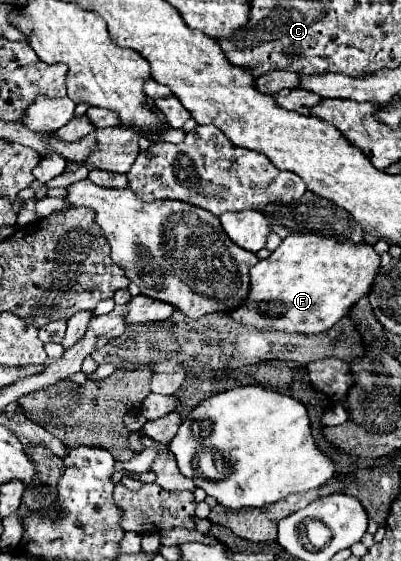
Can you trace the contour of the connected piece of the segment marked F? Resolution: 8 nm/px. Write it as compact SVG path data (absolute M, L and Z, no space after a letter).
M315 233L289 235L283 239L279 249L271 257L261 259L251 267L251 291L245 305L237 313L229 313L235 321L253 325L259 329L277 329L285 333L323 333L339 323L349 309L371 291L371 283L379 271L379 253L367 243L339 243L335 239L325 239Z

